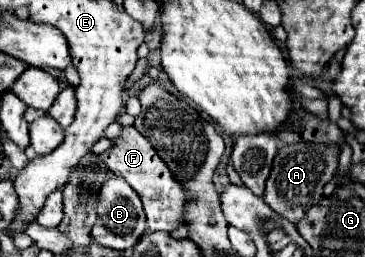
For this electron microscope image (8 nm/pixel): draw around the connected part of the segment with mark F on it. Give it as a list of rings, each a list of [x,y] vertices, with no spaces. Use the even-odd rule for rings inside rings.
[[[132,125],[124,127],[122,133],[114,139],[112,147],[108,151],[104,151],[100,155],[100,159],[104,161],[104,165],[108,165],[108,171],[112,171],[114,175],[126,179],[130,183],[130,187],[140,195],[150,231],[170,233],[170,231],[174,231],[176,227],[182,225],[182,213],[184,213],[184,205],[186,205],[186,191],[172,177],[166,163],[160,157],[156,157],[154,147],[150,145],[150,141],[142,133],[138,133]]]

